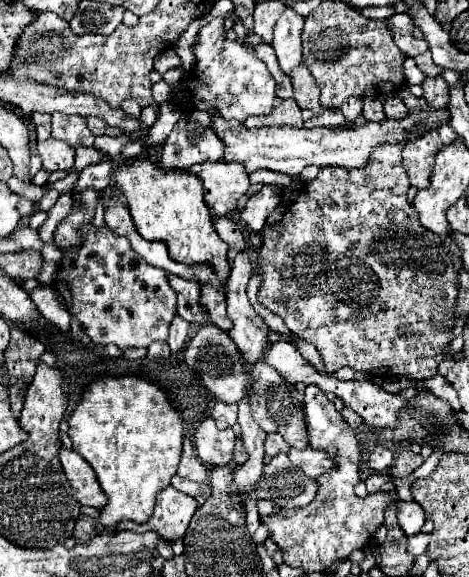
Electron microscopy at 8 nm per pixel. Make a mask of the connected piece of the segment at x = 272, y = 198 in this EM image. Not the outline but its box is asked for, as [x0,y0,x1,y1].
[238,184,282,232]

